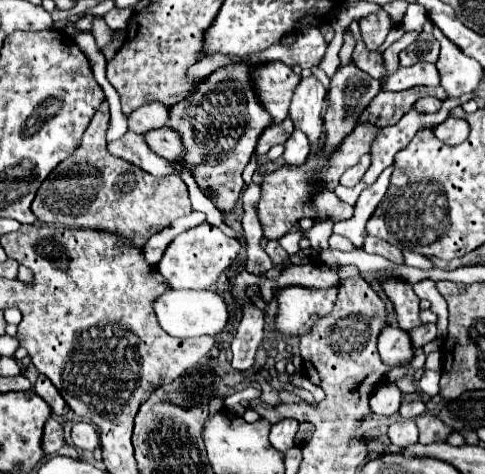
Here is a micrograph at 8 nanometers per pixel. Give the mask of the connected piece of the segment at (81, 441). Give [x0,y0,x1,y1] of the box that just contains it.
[71,423,99,451]

